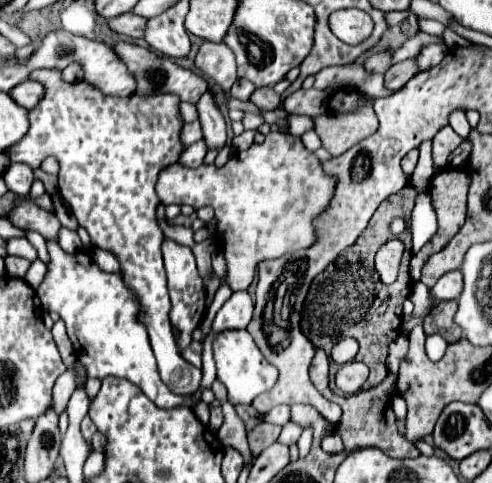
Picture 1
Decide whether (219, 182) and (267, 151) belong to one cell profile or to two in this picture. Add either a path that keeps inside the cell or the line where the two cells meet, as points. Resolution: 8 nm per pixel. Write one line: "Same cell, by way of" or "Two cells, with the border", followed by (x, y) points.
Same cell, by way of (242, 168)

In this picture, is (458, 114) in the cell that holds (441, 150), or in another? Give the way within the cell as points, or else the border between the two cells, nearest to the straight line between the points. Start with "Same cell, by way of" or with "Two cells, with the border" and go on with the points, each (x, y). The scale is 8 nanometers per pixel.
Two cells, with the border (449, 124), (453, 128), (453, 131), (455, 131), (455, 133), (458, 133), (459, 136), (463, 139)

